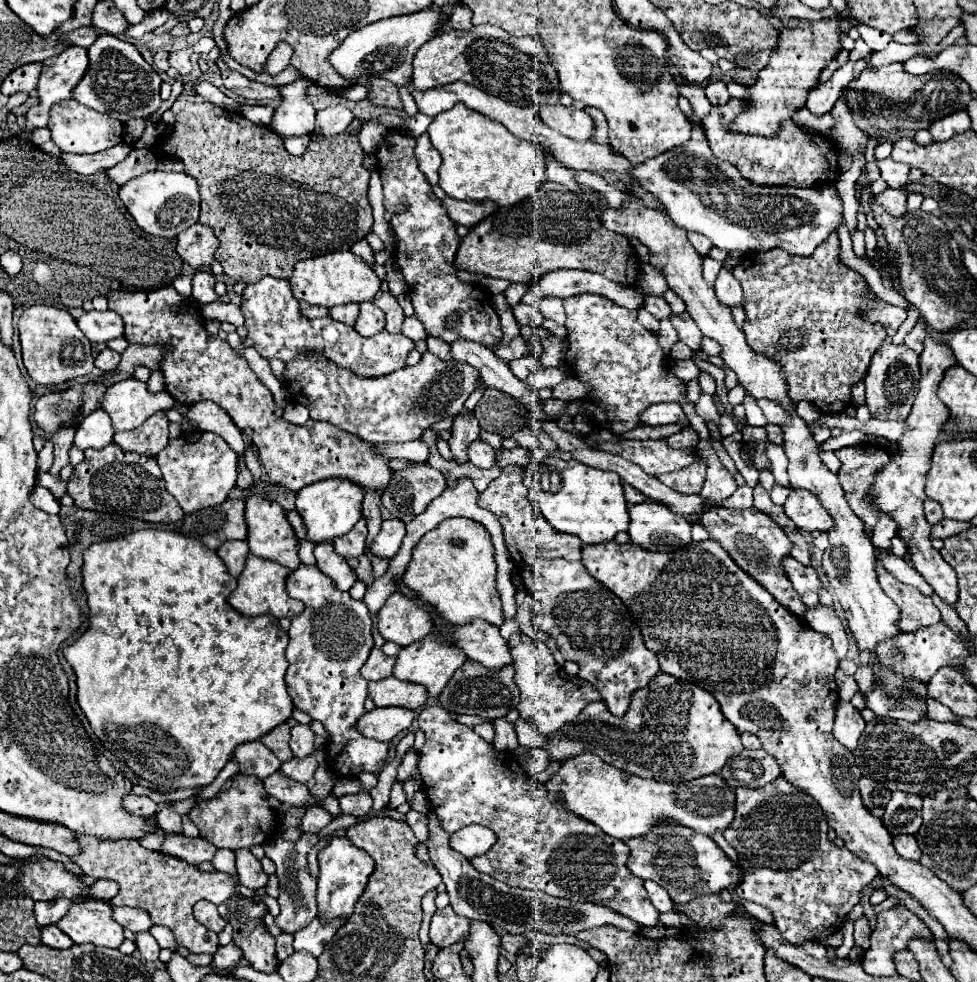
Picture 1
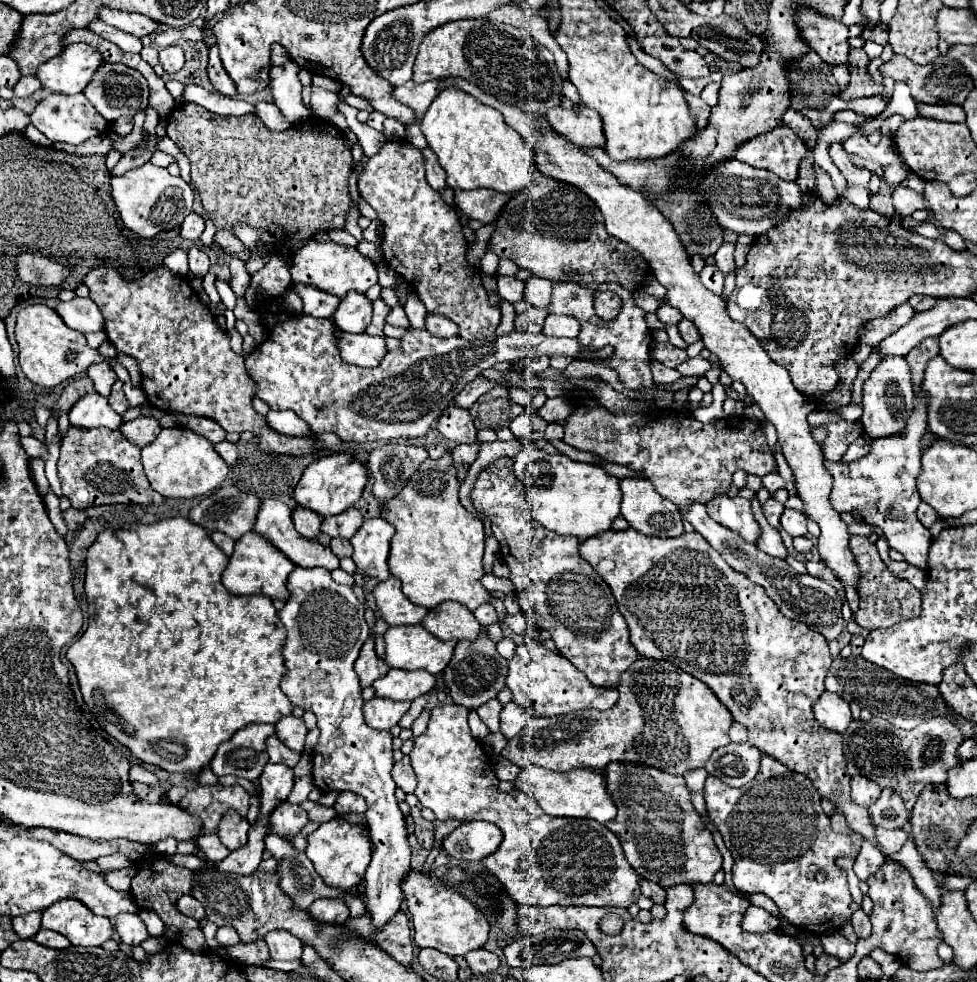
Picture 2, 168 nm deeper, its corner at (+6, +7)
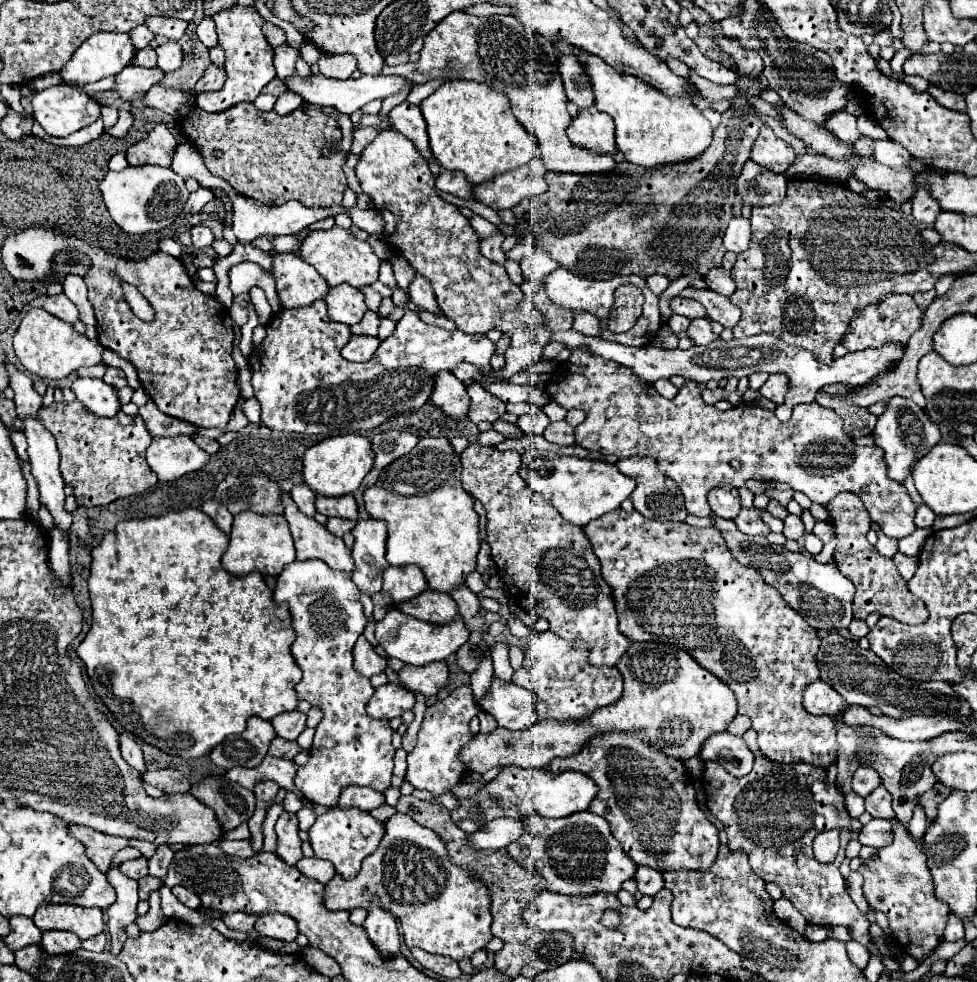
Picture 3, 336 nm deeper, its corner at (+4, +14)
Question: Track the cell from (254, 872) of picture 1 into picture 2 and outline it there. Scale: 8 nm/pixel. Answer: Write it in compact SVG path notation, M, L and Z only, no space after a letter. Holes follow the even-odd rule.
M228 812L220 826L218 826L218 838L228 850L238 850L242 844L246 844L250 824L246 818L242 818L238 812Z

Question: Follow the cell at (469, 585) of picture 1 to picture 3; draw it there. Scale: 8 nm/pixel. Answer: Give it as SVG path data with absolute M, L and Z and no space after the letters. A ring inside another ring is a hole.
M424 437L418 441L412 453L396 459L392 465L384 467L378 481L364 491L364 507L372 519L382 519L388 523L386 559L390 565L418 565L430 589L450 591L466 581L466 575L476 569L478 543L478 515L474 511L474 499L462 489L460 483L462 463L460 455L454 451L446 437ZM386 487L418 487L412 495L400 495L396 489Z

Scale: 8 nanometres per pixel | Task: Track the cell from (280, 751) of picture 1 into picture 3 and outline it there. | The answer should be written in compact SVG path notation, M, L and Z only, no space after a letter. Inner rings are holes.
M276 737L270 743L270 755L274 757L282 757L282 759L294 759L300 753L300 745L296 741L288 741L288 739L280 739Z

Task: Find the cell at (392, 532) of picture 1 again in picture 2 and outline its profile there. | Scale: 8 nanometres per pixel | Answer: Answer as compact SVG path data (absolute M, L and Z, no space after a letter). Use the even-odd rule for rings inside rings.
M368 518L360 530L352 536L354 562L358 572L378 580L386 580L388 572L388 554L390 540L394 536L394 526L384 518Z

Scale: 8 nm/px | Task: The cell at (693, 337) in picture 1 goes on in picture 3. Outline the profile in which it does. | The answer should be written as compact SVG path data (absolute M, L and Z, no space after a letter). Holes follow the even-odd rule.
M694 319L694 321L690 323L688 333L690 333L690 337L694 339L696 345L708 345L708 343L712 343L712 341L718 339L718 335L712 333L710 323L708 323L706 319Z

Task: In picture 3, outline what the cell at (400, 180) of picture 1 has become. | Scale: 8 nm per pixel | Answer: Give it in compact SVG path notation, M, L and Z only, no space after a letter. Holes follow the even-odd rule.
M394 129L382 131L362 153L356 165L356 175L362 191L372 197L374 207L386 221L384 239L432 283L440 311L464 333L488 333L490 329L500 329L510 337L506 367L492 377L484 375L484 379L500 381L536 363L552 339L552 329L548 327L546 317L532 301L528 301L522 287L510 281L504 267L484 259L478 249L478 233L454 205L438 197L428 161L424 161L412 141Z

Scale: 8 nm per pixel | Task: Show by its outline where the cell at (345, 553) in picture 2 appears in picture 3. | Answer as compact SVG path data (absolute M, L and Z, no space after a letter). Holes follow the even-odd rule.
M330 517L330 519L326 521L326 529L328 529L330 533L334 533L336 537L342 537L342 535L348 533L352 527L354 527L354 521L344 521L344 519L338 519L338 517Z

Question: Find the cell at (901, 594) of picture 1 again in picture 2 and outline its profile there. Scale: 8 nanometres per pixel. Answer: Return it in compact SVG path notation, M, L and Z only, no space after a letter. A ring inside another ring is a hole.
M852 536L850 538L850 548L856 556L856 562L862 570L858 594L860 594L860 608L854 614L856 622L866 628L866 630L876 630L876 628L888 628L904 618L914 618L920 614L922 606L922 594L916 590L908 580L896 578L888 566L882 562L876 546L866 538L866 536Z

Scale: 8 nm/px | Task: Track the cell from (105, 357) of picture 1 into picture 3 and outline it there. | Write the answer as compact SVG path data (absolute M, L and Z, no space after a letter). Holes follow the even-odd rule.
M108 367L106 369L106 375L104 375L104 381L116 389L122 389L126 385L126 377L122 373L122 369L114 369L114 367Z

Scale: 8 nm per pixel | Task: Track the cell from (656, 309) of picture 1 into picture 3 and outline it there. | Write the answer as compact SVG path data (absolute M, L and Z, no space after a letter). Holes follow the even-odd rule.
M672 315L670 321L668 321L668 327L672 329L672 333L686 331L688 325L690 325L690 319L688 319L688 317L682 317L682 315Z

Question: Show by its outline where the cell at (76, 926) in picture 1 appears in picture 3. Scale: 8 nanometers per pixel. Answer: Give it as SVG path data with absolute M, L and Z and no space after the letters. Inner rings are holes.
M44 905L32 921L44 931L72 931L80 939L90 939L104 931L102 911L98 907L76 907L76 905Z

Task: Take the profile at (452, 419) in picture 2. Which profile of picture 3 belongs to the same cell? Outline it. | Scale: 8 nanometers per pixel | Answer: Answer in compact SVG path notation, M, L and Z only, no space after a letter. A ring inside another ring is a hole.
M438 373L436 385L432 387L432 403L438 405L446 415L462 419L468 411L468 391L452 373Z

